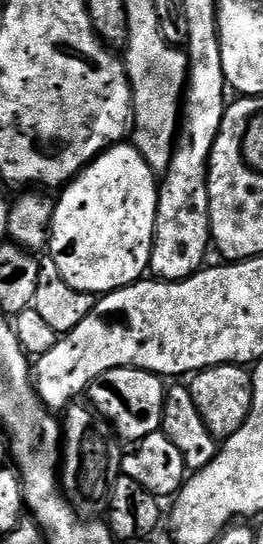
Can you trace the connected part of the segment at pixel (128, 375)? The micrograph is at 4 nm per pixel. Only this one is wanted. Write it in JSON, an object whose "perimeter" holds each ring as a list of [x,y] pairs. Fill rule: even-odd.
{"perimeter":[[[120,367],[103,373],[103,377],[95,377],[95,381],[89,386],[87,399],[93,410],[111,424],[118,439],[126,444],[136,445],[143,437],[162,430],[166,394],[167,383],[162,376],[134,367]]]}

